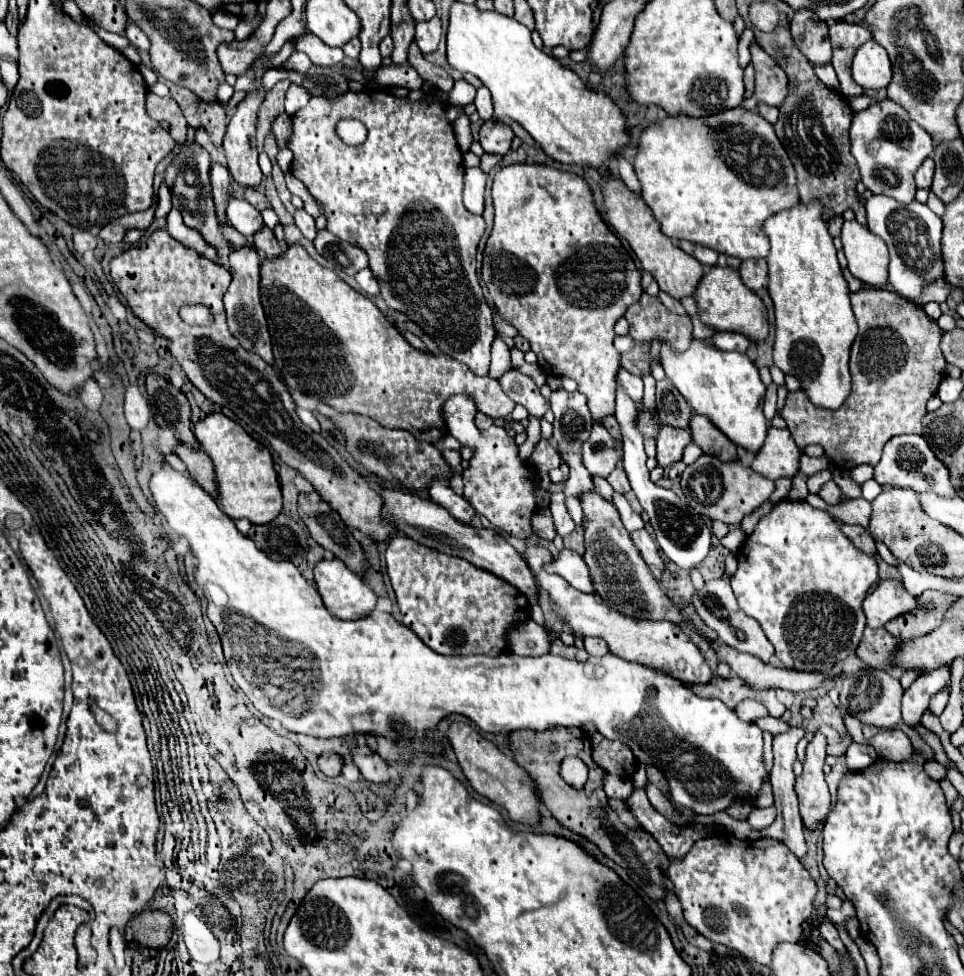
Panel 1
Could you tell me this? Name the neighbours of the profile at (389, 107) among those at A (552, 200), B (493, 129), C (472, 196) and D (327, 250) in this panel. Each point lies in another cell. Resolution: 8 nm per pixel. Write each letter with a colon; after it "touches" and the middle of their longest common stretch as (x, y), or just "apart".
A: touches (481, 283)
B: apart
C: touches (461, 196)
D: touches (349, 242)

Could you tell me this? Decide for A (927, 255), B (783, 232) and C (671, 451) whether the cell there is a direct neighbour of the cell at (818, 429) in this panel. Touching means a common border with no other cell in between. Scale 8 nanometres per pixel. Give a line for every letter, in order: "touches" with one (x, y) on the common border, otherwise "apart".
A: touches (903, 297)
B: touches (848, 364)
C: apart

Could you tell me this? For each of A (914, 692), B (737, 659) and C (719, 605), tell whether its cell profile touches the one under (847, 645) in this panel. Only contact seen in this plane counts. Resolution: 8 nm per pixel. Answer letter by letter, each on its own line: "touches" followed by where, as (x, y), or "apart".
A: apart
B: touches (804, 670)
C: touches (749, 615)

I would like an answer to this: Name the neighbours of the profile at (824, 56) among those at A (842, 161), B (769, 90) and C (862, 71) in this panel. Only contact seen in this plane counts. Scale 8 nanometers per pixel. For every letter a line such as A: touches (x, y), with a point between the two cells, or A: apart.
A: touches (800, 50)
B: apart
C: apart

